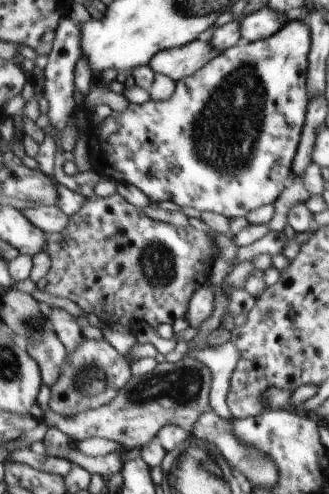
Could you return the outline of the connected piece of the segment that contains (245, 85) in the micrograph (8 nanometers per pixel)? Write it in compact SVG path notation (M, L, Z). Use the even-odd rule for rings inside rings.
M290 21L281 27L269 38L253 42L245 42L229 47L224 50L221 56L213 59L205 68L197 74L192 74L183 80L178 81L175 94L169 100L151 99L145 104L130 103L128 109L123 112L115 111L110 117L104 120L100 126L93 123L90 116L92 112L87 110L89 116L88 137L91 139L92 150L96 158L107 159L113 167L113 176L123 178L121 182L131 183L138 186L151 197L153 202L167 202L167 200L177 203L182 208L190 206L195 208L198 214L205 211L215 211L219 218L225 220L234 219L236 216L247 216L253 209L259 209L263 205L273 205L279 198L281 191L289 184L292 177L292 164L299 144L303 139L303 120L305 120L305 110L309 96L307 96L308 80L308 54L310 51L310 28L302 21Z

